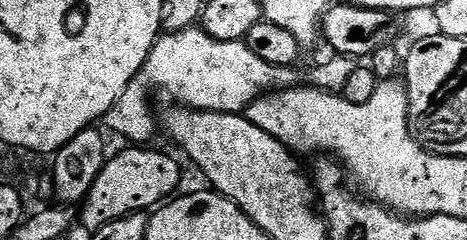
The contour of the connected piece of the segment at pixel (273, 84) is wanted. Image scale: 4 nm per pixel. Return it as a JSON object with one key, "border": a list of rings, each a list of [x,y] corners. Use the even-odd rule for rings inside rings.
{"border":[[[201,26],[189,27],[186,31],[175,31],[173,33],[163,33],[154,42],[152,53],[144,61],[141,71],[137,77],[124,89],[124,93],[108,109],[104,120],[104,127],[107,132],[119,135],[130,145],[146,145],[154,135],[154,123],[156,127],[156,115],[150,108],[150,91],[159,91],[162,95],[167,95],[171,104],[180,107],[189,107],[192,111],[219,111],[236,115],[245,112],[252,101],[256,101],[262,95],[269,95],[271,91],[287,91],[290,87],[299,86],[297,70],[294,67],[277,67],[268,65],[268,61],[263,61],[261,57],[256,57],[252,49],[248,49],[245,41],[216,41],[209,33],[203,31]]]}

